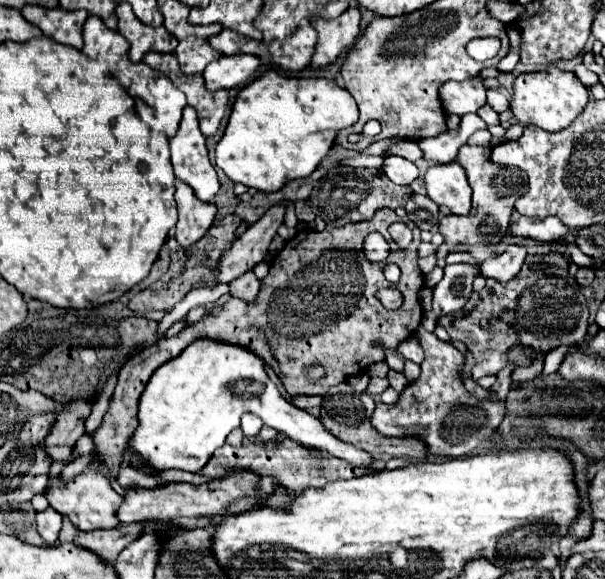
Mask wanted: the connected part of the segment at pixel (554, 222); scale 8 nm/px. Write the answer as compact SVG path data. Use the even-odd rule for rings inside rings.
M521 217L519 221L511 223L511 233L531 237L537 241L565 241L569 235L573 235L573 231L567 225L563 225L557 217L547 219Z

